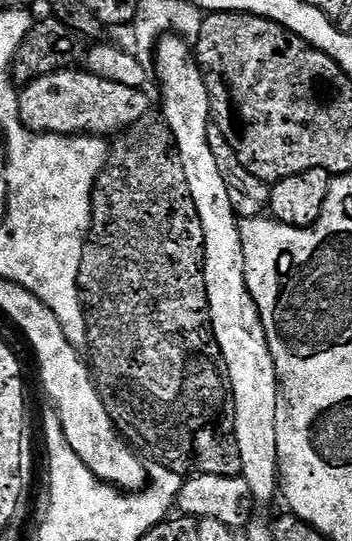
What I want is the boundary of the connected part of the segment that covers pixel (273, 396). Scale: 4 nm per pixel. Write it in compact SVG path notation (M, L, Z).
M165 36L156 43L154 47L154 59L156 58L156 74L154 70L154 78L160 81L160 98L164 101L162 113L164 118L170 124L170 132L174 132L174 140L178 148L178 156L182 160L182 168L186 172L186 184L190 184L190 196L194 200L194 208L198 208L198 220L202 220L202 232L204 233L204 279L206 280L206 296L208 297L208 307L210 308L210 320L212 321L212 331L214 332L214 340L218 340L218 348L222 352L222 356L226 360L226 368L230 376L230 384L232 385L232 395L234 396L234 412L236 413L236 443L238 444L238 456L242 460L242 468L239 477L246 480L246 484L250 488L253 499L257 503L268 502L272 497L277 497L278 487L280 486L280 465L278 464L278 444L276 436L278 433L278 418L276 422L276 409L282 406L282 391L280 388L280 377L276 375L276 365L274 364L274 356L270 356L270 348L266 340L266 332L260 323L260 313L254 304L254 300L250 296L250 292L246 288L246 264L244 263L244 253L242 252L242 236L240 235L240 222L237 219L234 208L230 204L230 192L226 192L226 180L222 180L222 168L218 168L218 160L214 160L214 152L210 152L210 136L208 128L212 117L212 109L210 108L210 100L208 99L208 89L204 83L204 77L200 71L200 67L196 64L195 57L190 56L190 46L185 39L179 36Z

